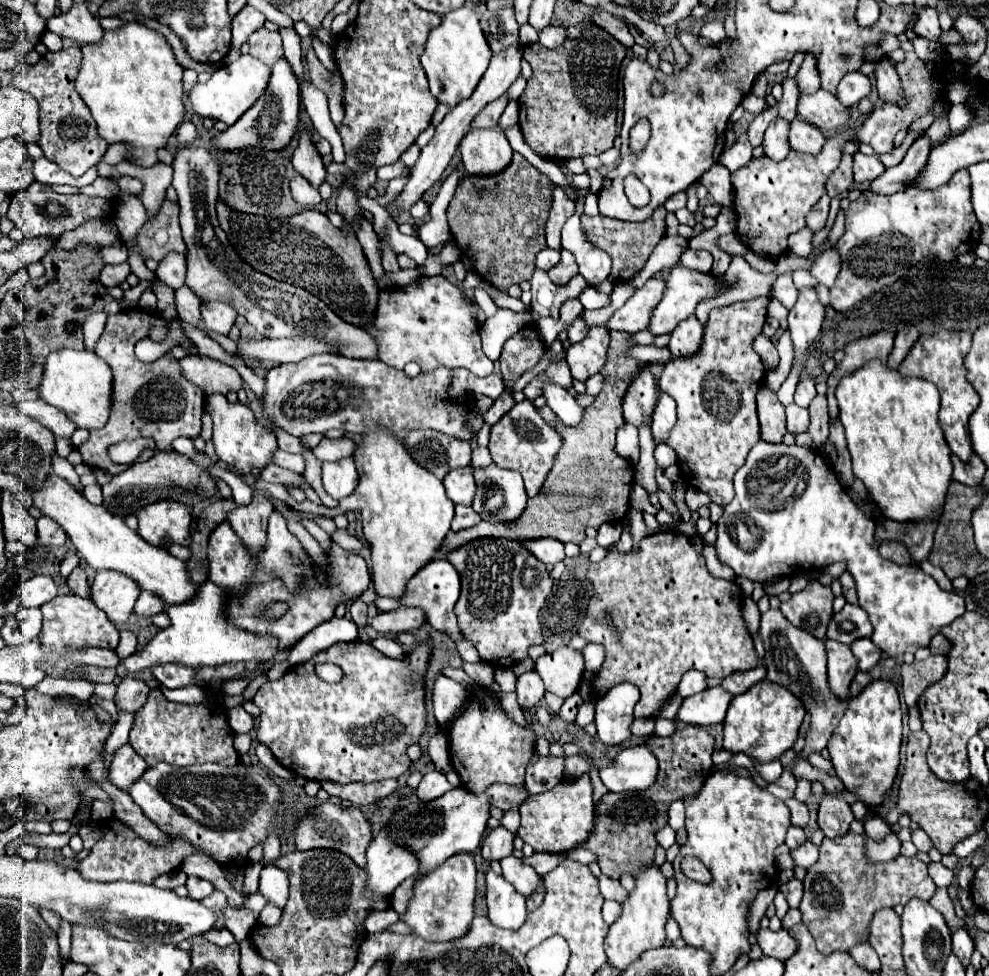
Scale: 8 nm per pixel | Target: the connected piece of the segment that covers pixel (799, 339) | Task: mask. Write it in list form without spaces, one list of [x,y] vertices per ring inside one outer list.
[[[804,288],[798,294],[798,302],[788,314],[788,324],[790,324],[790,334],[792,334],[792,344],[794,344],[794,364],[792,372],[786,378],[786,382],[778,390],[778,398],[782,400],[784,406],[792,402],[794,388],[800,380],[800,374],[804,370],[804,362],[810,356],[810,346],[820,334],[824,320],[824,306],[820,304],[816,290],[814,288]]]

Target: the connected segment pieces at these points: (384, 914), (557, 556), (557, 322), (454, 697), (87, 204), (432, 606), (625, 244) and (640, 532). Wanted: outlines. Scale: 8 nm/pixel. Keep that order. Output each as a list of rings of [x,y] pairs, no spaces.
[[[388,908],[388,910],[378,910],[378,912],[372,912],[372,914],[366,918],[364,926],[366,926],[368,932],[382,932],[382,930],[386,930],[390,924],[394,924],[398,918],[400,918],[398,912],[394,912],[392,908]]]
[[[540,538],[540,540],[526,540],[524,546],[544,564],[556,564],[564,560],[564,544],[552,538]]]
[[[542,318],[542,322],[538,322],[538,336],[546,348],[550,348],[552,340],[556,340],[564,330],[568,330],[568,324],[560,318]]]
[[[442,674],[436,676],[434,690],[432,690],[432,702],[434,702],[434,716],[442,728],[448,728],[448,724],[464,708],[468,696],[470,694],[462,684],[458,684]]]
[[[30,184],[24,192],[14,194],[10,208],[8,208],[8,218],[22,230],[24,238],[36,238],[36,236],[62,236],[64,232],[76,230],[88,220],[98,220],[106,218],[112,210],[112,200],[106,198],[90,198],[84,194],[58,194],[50,190],[44,184]]]
[[[432,560],[410,578],[402,598],[378,598],[376,606],[380,610],[396,610],[396,608],[402,608],[402,606],[420,608],[424,612],[424,616],[426,616],[426,622],[434,630],[444,632],[454,640],[456,636],[460,636],[460,628],[458,628],[456,616],[452,612],[458,596],[460,596],[460,576],[458,576],[456,568],[448,560]]]
[[[664,206],[656,208],[654,214],[644,222],[622,222],[622,220],[610,220],[604,216],[592,218],[592,216],[582,214],[582,230],[592,244],[596,244],[600,250],[610,254],[610,258],[612,258],[611,276],[616,276],[616,282],[626,283],[634,276],[634,272],[638,272],[646,264],[646,260],[652,254],[652,250],[656,248],[656,244],[664,238],[664,234],[666,234],[664,218],[666,218]]]
[[[630,510],[628,516],[630,516],[630,532],[632,532],[632,538],[634,538],[634,548],[636,548],[638,542],[644,536],[648,536],[648,530],[644,526],[643,512],[640,512],[640,510]]]

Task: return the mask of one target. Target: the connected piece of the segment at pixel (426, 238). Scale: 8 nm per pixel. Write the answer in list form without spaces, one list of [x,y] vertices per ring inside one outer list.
[[[456,168],[442,184],[436,200],[430,204],[430,220],[426,224],[420,226],[420,240],[428,246],[434,248],[438,244],[446,244],[450,240],[450,228],[446,222],[446,208],[448,202],[454,196],[454,190],[458,186],[458,182],[462,180],[462,172]]]

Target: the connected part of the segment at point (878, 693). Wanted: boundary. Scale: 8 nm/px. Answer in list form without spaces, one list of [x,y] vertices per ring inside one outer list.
[[[878,678],[872,680],[858,696],[848,700],[848,708],[828,742],[828,752],[844,788],[856,792],[864,804],[876,806],[882,802],[882,796],[892,788],[896,778],[900,766],[900,744],[902,710],[898,692],[892,682]]]

